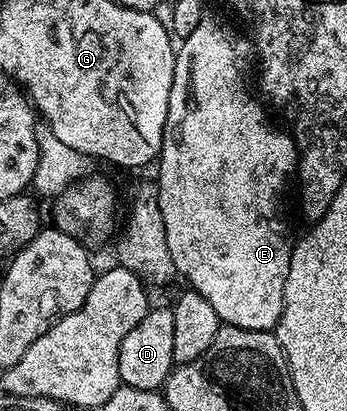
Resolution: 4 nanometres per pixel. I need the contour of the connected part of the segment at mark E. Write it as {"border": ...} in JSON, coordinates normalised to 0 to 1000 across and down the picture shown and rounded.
{"border":[[[594,44],[585,54],[573,54],[571,68],[542,92],[519,100],[507,129],[493,238],[481,258],[481,297],[470,316],[464,377],[458,397],[450,401],[455,409],[452,431],[447,431],[458,511],[470,521],[470,550],[481,560],[481,608],[493,608],[493,637],[504,637],[510,672],[519,679],[533,679],[545,689],[536,693],[553,708],[597,725],[597,737],[620,752],[620,764],[634,774],[640,791],[663,788],[700,803],[787,808],[821,752],[827,657],[839,647],[850,591],[850,572],[844,574],[841,560],[833,557],[833,535],[816,526],[816,516],[821,511],[821,465],[839,457],[839,440],[856,414],[856,350],[830,319],[810,314],[807,321],[764,285],[767,255],[744,241],[735,224],[735,236],[729,236],[729,224],[718,217],[718,195],[706,182],[715,180],[718,163],[732,163],[735,119],[715,85],[692,88],[666,61],[646,58],[637,49]]]}

